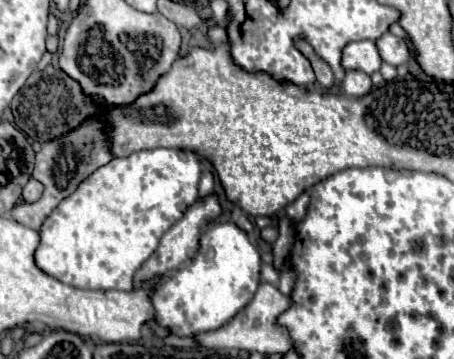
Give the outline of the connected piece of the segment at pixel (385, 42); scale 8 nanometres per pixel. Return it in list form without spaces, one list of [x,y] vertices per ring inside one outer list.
[[[390,32],[384,34],[382,38],[378,38],[376,46],[380,50],[382,60],[392,66],[402,66],[402,64],[408,64],[408,60],[410,60],[410,48],[408,48],[406,40],[396,38]]]

